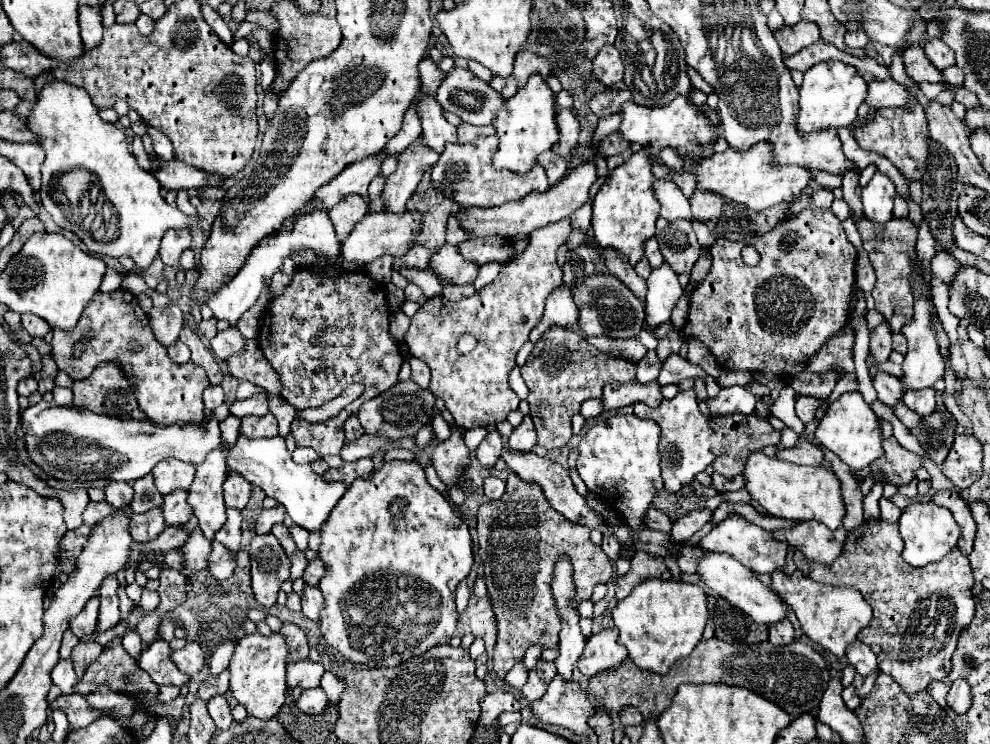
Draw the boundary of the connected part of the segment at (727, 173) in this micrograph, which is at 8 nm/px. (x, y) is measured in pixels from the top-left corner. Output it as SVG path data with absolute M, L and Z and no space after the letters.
M753 145L753 149L737 151L727 149L723 153L715 153L705 159L697 169L697 187L715 191L729 201L751 207L753 211L763 211L779 205L781 201L789 203L801 195L801 191L813 179L813 171L801 169L795 165L773 165L773 153L769 153L769 145Z

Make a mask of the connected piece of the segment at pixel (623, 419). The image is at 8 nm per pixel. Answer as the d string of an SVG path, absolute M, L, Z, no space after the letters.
M613 413L597 421L579 443L577 473L587 489L601 495L613 509L617 509L629 527L641 527L643 515L649 509L655 493L663 487L659 467L659 435L661 429L653 419L639 419L633 413Z

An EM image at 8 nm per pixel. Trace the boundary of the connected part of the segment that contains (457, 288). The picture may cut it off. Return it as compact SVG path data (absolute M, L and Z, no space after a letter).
M443 283L443 297L449 301L459 301L463 297L471 297L475 293L473 285L451 285Z

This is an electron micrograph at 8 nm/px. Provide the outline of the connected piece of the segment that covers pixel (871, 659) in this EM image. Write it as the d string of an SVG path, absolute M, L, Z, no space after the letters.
M855 641L849 651L847 651L847 659L849 663L857 669L859 675L869 675L871 671L873 673L879 673L879 665L877 665L877 655L863 643Z

